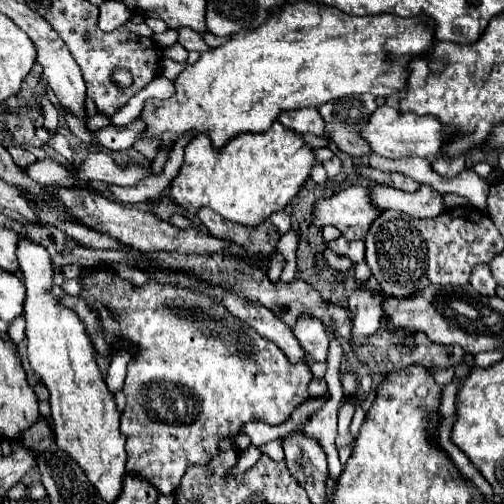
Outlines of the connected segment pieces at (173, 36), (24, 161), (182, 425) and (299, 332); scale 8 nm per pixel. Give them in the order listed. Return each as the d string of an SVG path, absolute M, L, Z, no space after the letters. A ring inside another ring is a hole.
M168 29L164 33L154 34L152 39L161 48L166 48L177 42L178 34L175 29Z
M11 146L11 148L7 148L7 150L9 150L9 154L13 156L13 162L15 162L19 168L31 166L31 164L37 160L31 152L27 152L27 150L23 150L23 148L15 148L15 146Z
M105 270L85 272L81 284L85 286L81 296L99 314L109 346L119 338L137 346L137 358L129 364L123 384L127 396L127 406L121 416L121 432L127 436L125 470L131 476L145 478L159 494L173 494L187 466L205 466L217 454L219 442L225 436L237 436L245 422L259 420L271 426L283 424L295 408L311 398L307 388L313 372L305 360L291 364L275 342L261 338L251 326L231 316L221 302L213 302L213 298L205 294L201 306L197 296L189 296L185 288L159 286L153 280L137 288ZM209 308L217 308L217 316L205 316L205 312L211 312Z
M305 314L295 322L295 326L291 330L309 360L315 360L315 362L327 360L329 334L325 332L325 326L321 322L317 322L317 318L311 318Z

